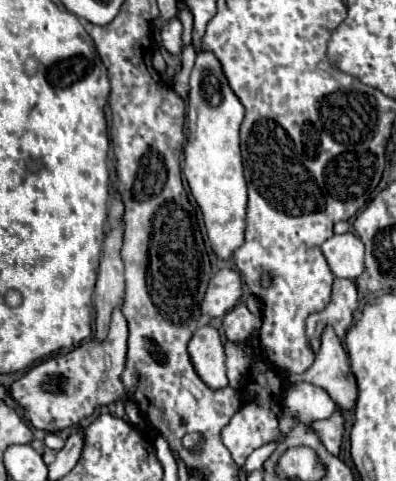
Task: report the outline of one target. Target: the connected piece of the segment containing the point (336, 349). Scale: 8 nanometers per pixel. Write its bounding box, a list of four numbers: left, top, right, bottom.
[282,326,357,410]

